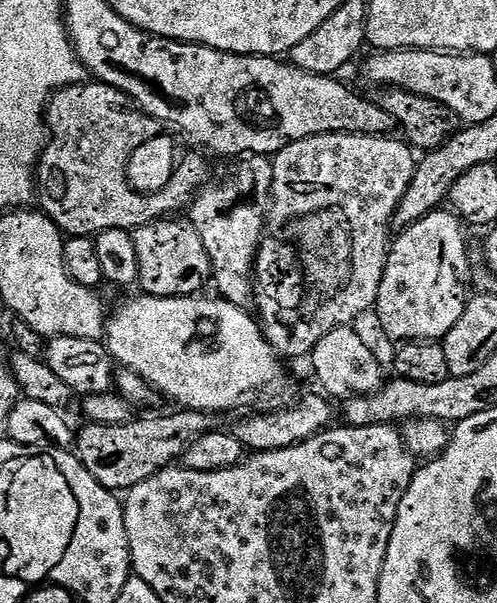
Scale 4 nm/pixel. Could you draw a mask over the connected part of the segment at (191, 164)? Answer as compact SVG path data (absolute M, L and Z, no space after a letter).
M94 79L88 80L86 83L78 85L66 85L63 89L56 89L51 94L51 100L47 103L47 112L45 114L45 125L49 130L49 136L46 138L43 146L42 154L39 158L37 166L37 189L41 194L41 201L43 197L43 205L41 205L42 212L47 215L49 219L56 224L60 232L67 237L94 237L96 233L101 231L109 231L110 229L126 229L134 231L140 229L143 225L148 225L154 221L162 221L170 218L178 209L186 210L191 202L195 199L195 194L208 184L209 176L207 177L207 161L206 156L203 157L187 157L178 162L175 167L175 174L169 179L169 183L163 188L162 193L139 193L129 182L127 182L127 164L133 155L133 151L137 151L137 147L141 147L141 143L145 143L149 139L160 136L161 126L159 122L155 121L149 114L143 112L142 109L136 105L135 100L129 95L125 95L121 91L117 91L117 87L109 87Z

